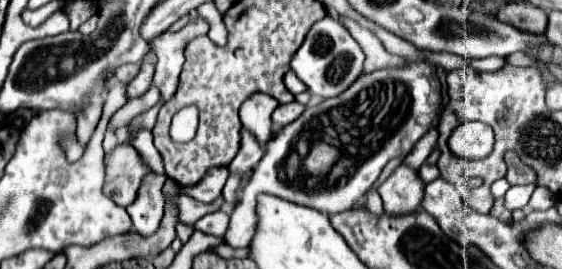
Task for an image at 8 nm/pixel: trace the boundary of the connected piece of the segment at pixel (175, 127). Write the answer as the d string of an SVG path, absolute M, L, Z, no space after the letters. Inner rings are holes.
M183 107L179 109L175 115L173 115L173 121L171 121L171 127L169 127L169 135L171 135L171 141L175 143L187 143L195 137L195 131L197 131L197 107Z

